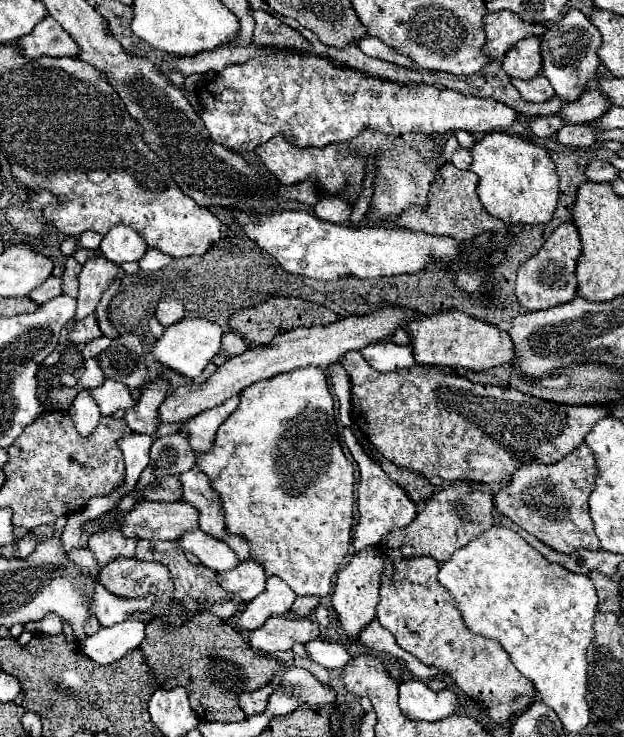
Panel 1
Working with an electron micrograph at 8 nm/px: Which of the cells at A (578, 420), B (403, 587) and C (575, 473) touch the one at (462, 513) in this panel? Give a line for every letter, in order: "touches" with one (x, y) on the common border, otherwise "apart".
A: touches (455, 482)
B: touches (410, 556)
C: touches (493, 503)

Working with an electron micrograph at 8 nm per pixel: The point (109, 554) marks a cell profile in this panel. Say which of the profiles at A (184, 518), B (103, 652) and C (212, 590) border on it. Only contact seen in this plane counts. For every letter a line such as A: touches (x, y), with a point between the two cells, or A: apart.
A: touches (120, 532)
B: apart
C: touches (135, 548)

